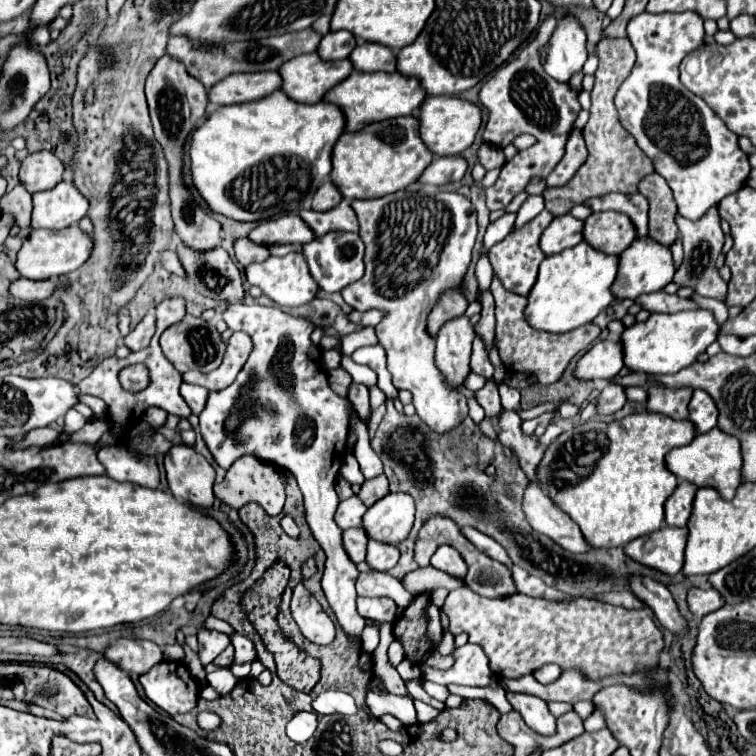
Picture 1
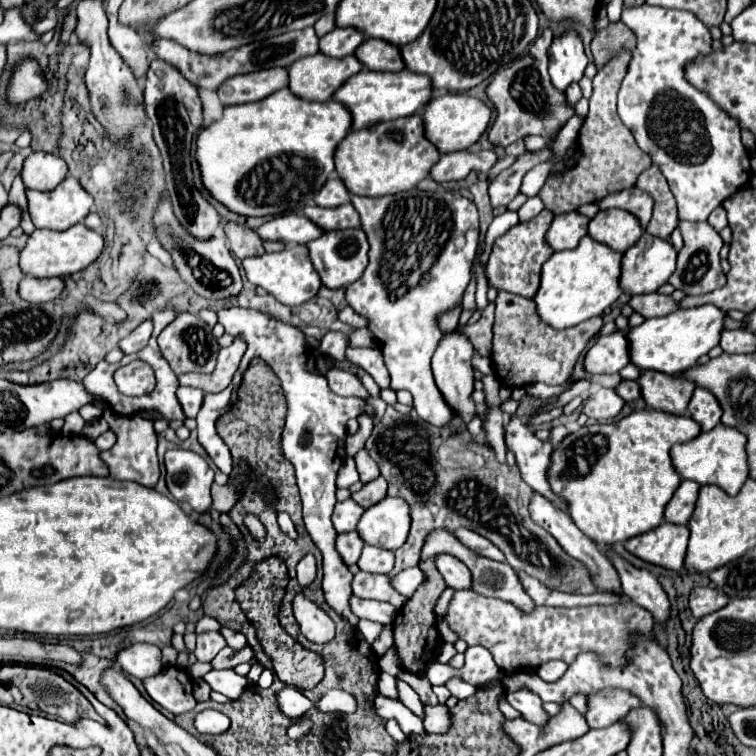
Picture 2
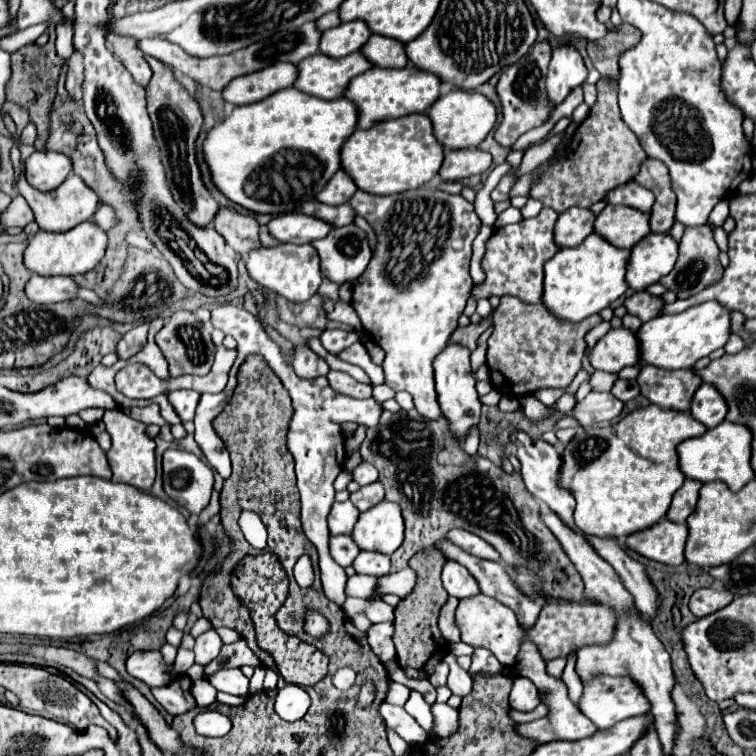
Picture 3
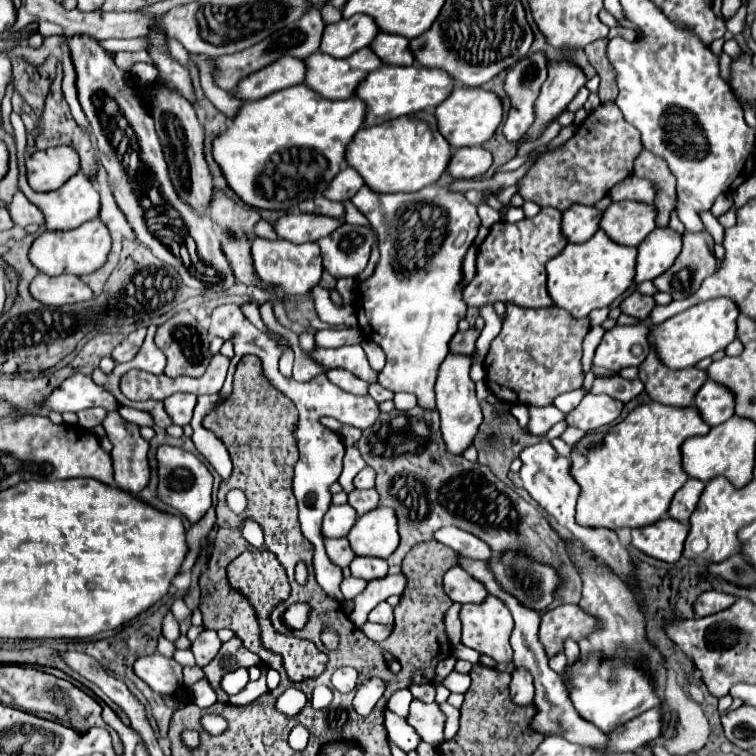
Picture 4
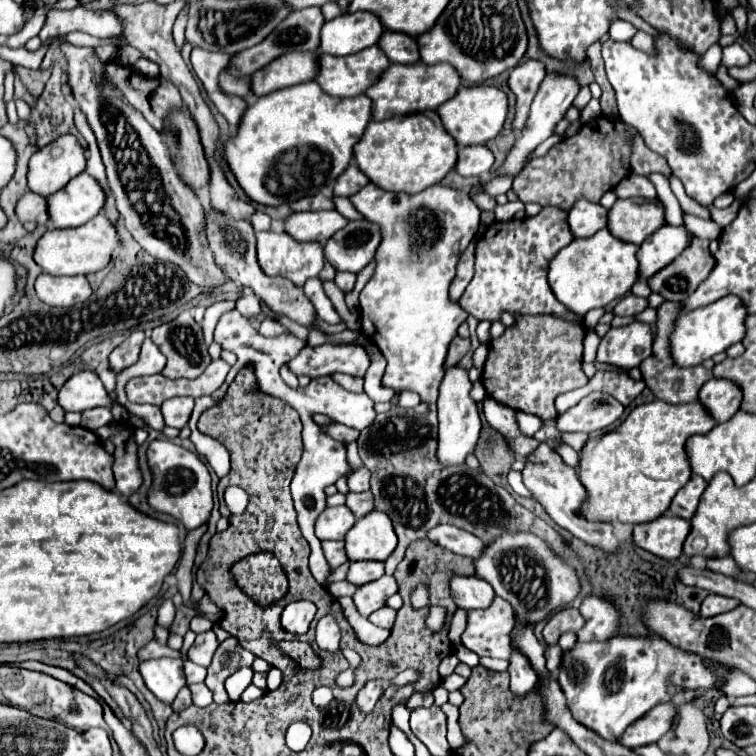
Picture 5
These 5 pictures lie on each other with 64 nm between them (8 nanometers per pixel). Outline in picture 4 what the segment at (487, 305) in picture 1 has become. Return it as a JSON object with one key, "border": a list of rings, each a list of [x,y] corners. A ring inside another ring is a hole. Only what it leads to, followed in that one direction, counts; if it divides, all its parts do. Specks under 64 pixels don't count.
{"border":[[[470,328],[468,332],[456,332],[456,346],[454,346],[454,336],[452,336],[450,352],[460,352],[460,354],[470,356],[474,352],[474,344],[476,344],[478,334],[480,332],[476,328]]]}

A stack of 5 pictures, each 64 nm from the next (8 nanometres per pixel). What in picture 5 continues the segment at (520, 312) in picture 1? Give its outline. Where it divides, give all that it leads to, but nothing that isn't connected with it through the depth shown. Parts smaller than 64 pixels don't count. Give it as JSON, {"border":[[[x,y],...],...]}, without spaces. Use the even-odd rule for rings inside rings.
{"border":[[[516,316],[516,326],[490,342],[488,360],[482,370],[482,384],[490,398],[514,410],[534,414],[540,420],[558,416],[554,400],[558,394],[580,388],[588,382],[582,372],[584,328],[554,316]]]}

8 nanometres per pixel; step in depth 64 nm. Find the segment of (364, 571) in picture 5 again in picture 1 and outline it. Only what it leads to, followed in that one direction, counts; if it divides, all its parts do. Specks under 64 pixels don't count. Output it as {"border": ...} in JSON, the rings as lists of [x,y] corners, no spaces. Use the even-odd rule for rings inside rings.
{"border":[[[376,540],[368,542],[366,564],[376,572],[388,572],[398,562],[398,548],[390,544],[382,544]]]}

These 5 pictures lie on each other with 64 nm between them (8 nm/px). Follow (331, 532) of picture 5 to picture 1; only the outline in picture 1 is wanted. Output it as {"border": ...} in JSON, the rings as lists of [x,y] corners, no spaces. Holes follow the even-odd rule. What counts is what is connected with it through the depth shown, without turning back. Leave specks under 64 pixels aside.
{"border":[[[352,496],[348,500],[342,500],[338,504],[338,510],[336,510],[336,524],[342,528],[342,530],[348,530],[348,528],[356,528],[362,524],[362,516],[368,508],[362,504],[362,500],[358,500],[358,496]]]}

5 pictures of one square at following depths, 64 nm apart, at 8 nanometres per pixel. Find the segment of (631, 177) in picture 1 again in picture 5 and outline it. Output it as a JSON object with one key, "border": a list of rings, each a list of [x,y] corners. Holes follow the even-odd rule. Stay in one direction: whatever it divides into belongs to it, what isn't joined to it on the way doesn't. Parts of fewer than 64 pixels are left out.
{"border":[[[598,116],[596,120],[592,120],[586,126],[582,126],[576,136],[554,144],[544,156],[534,158],[514,178],[514,186],[512,188],[514,188],[514,192],[518,194],[518,198],[522,202],[538,202],[542,206],[556,206],[556,208],[562,208],[562,210],[572,208],[572,204],[578,202],[580,198],[590,200],[590,202],[598,202],[604,192],[612,190],[622,178],[626,178],[630,174],[630,144],[628,144],[628,138],[630,138],[632,132],[634,130],[628,124],[624,124],[620,118]]]}

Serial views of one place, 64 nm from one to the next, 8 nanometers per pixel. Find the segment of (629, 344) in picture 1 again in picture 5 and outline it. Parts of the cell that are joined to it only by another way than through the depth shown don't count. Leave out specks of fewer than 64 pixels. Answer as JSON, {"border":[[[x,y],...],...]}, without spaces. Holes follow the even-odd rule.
{"border":[[[724,296],[708,306],[702,306],[692,312],[682,314],[670,336],[674,362],[678,366],[698,366],[704,360],[712,358],[714,354],[720,354],[728,346],[740,342],[746,332],[746,328],[744,328],[746,316],[748,316],[748,312],[744,308],[744,302],[738,296]]]}

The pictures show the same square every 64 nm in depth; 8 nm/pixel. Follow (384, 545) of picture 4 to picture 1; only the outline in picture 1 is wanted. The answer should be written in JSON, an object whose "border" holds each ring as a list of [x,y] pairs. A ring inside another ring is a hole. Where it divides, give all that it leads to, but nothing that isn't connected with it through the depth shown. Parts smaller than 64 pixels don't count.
{"border":[[[388,494],[368,508],[362,528],[370,540],[400,544],[408,538],[414,524],[414,500],[410,494]]]}

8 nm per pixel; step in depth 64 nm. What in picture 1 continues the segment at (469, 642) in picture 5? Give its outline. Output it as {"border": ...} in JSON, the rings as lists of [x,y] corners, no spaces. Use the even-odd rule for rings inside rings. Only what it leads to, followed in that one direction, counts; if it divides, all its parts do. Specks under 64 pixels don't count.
{"border":[[[460,586],[448,594],[442,610],[450,620],[450,632],[454,636],[466,634],[470,644],[482,646],[500,678],[520,678],[550,662],[562,666],[562,670],[584,668],[590,678],[632,674],[656,664],[664,648],[650,608],[628,610],[588,598],[548,602],[526,594],[484,598],[468,586]]]}

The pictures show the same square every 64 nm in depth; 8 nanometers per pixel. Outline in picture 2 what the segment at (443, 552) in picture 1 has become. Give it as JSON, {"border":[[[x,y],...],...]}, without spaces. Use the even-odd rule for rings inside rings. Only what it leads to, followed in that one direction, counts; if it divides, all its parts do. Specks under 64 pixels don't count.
{"border":[[[440,554],[440,556],[436,556],[436,566],[438,566],[446,586],[452,588],[454,592],[470,590],[472,588],[470,570],[458,558],[454,558],[450,554]]]}

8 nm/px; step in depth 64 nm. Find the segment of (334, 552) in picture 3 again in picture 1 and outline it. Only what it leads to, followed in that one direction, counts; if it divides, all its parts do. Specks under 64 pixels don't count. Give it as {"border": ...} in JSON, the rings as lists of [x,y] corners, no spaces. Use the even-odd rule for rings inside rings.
{"border":[[[350,528],[344,530],[344,550],[348,552],[350,560],[354,564],[362,562],[366,558],[366,544],[368,544],[368,536],[364,532],[364,528]]]}

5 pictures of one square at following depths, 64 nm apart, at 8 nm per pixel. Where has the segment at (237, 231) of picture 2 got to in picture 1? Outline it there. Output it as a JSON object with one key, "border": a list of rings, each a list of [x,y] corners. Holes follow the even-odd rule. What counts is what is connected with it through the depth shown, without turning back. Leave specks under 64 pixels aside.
{"border":[[[248,236],[244,238],[238,238],[234,242],[234,252],[236,252],[236,260],[242,264],[242,266],[248,266],[252,262],[264,262],[270,252],[268,248],[264,246],[258,246],[258,244],[252,244],[252,240],[248,240]]]}

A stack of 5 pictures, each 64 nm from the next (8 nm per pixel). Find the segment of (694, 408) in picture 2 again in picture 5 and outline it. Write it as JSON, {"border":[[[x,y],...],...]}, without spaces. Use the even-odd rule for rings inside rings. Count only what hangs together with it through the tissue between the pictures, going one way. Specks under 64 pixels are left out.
{"border":[[[712,378],[702,386],[700,402],[716,422],[726,422],[740,410],[742,390],[732,380]]]}

